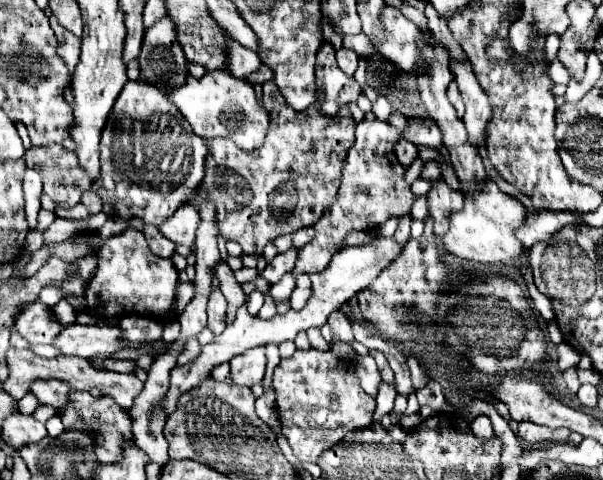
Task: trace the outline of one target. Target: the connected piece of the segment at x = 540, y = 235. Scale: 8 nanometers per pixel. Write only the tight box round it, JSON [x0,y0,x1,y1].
[515,210,585,248]

